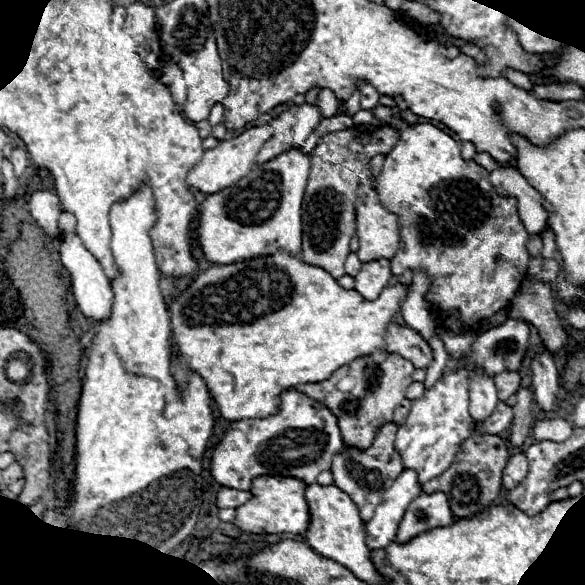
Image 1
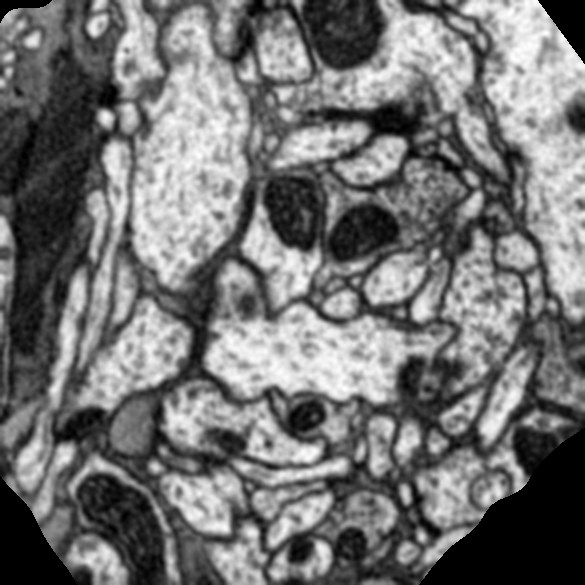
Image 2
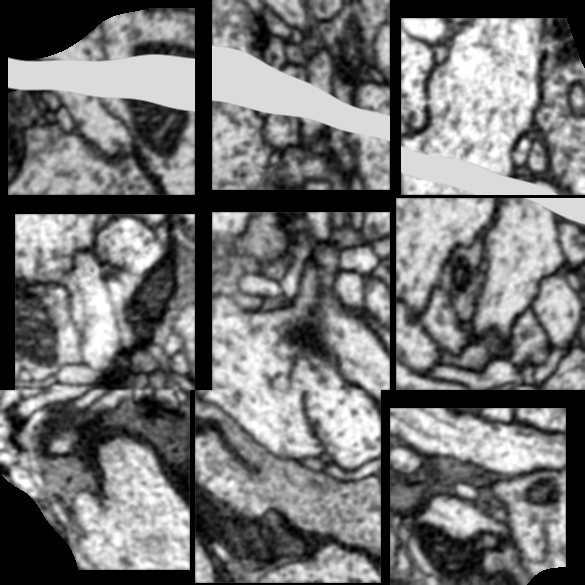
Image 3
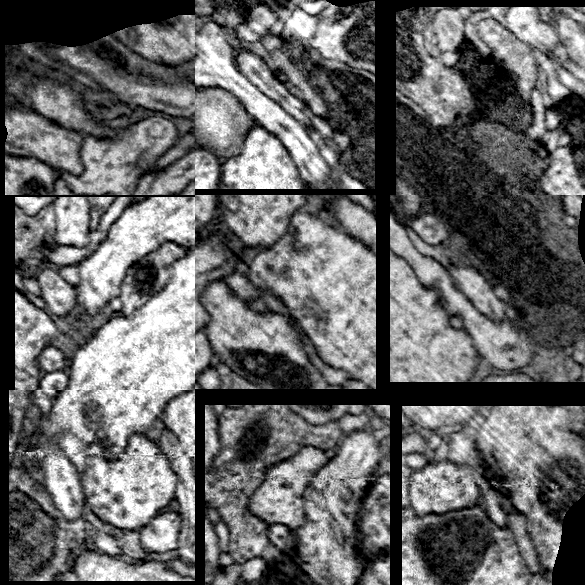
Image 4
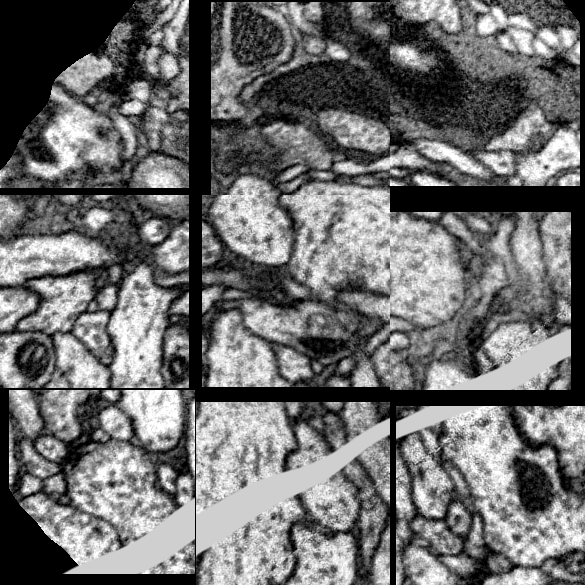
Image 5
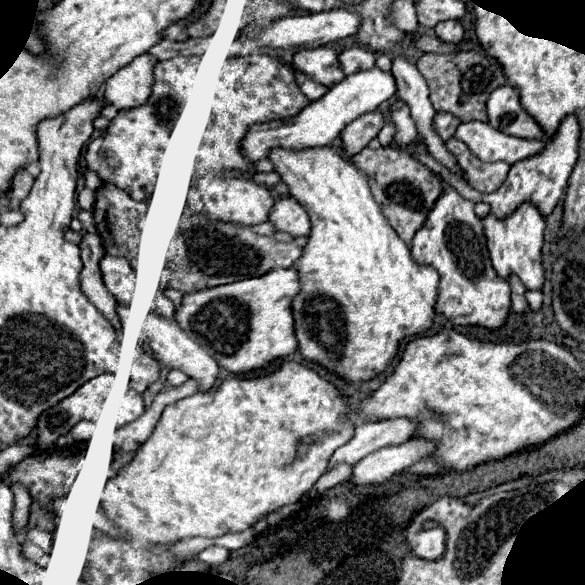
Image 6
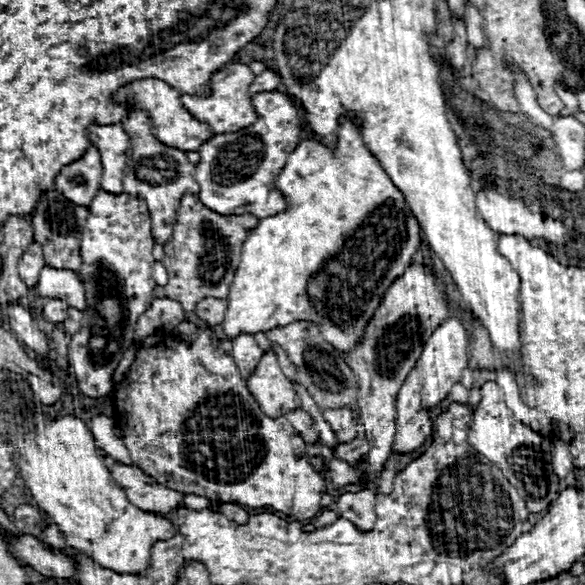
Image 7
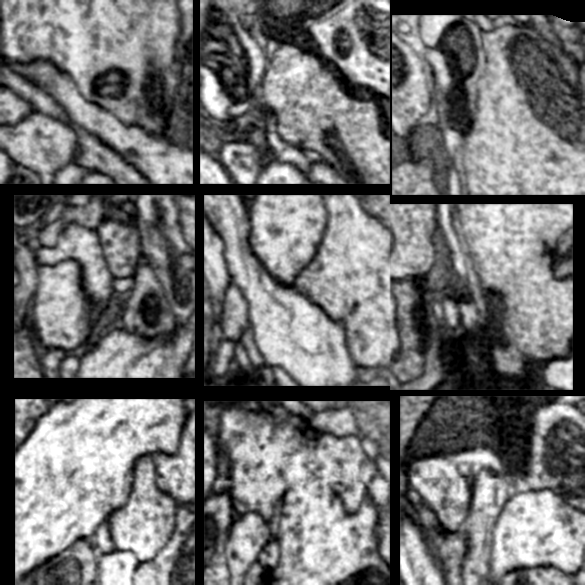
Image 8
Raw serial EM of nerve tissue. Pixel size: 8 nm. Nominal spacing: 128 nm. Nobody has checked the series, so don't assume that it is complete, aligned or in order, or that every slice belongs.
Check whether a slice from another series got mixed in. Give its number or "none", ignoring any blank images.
none

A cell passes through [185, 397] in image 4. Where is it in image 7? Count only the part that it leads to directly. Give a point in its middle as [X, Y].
[276, 395]

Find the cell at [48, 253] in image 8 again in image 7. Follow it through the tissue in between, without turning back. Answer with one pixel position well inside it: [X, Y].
[112, 140]

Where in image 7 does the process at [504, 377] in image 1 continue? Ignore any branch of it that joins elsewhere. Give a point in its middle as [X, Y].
[73, 323]

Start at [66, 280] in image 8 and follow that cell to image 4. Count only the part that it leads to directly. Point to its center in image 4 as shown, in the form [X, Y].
[183, 214]

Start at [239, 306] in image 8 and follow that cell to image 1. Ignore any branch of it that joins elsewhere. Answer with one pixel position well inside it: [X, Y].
[374, 274]

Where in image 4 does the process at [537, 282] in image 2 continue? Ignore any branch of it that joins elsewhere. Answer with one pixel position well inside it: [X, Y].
[131, 544]

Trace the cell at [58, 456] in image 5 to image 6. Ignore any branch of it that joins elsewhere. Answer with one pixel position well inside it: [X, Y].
[451, 31]

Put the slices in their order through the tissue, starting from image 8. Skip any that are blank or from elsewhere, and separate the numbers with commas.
8, 3, 5, 4, 2, 6, 1, 7

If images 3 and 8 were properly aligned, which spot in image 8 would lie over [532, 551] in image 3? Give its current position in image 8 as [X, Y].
[145, 22]

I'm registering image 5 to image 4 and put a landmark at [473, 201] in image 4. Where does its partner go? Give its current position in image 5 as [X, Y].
[402, 86]

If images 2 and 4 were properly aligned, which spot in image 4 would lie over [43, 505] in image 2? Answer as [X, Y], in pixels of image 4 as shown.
[213, 1]

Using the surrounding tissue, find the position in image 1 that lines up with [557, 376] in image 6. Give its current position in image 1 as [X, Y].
[165, 517]

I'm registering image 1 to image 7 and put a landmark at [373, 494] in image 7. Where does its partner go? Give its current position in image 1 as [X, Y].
[342, 90]

